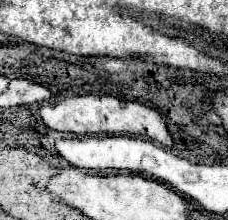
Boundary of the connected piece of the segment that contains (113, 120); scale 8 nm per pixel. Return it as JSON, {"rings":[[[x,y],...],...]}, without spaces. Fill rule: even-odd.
{"rings":[[[93,94],[71,96],[59,104],[41,106],[39,116],[49,128],[59,130],[59,132],[73,132],[73,134],[81,134],[81,136],[89,136],[89,134],[135,134],[135,136],[151,138],[163,146],[173,146],[171,134],[163,122],[161,114],[155,108],[149,108],[145,104],[139,104],[139,102],[127,102],[123,106],[121,100],[115,96],[93,96]]]}

